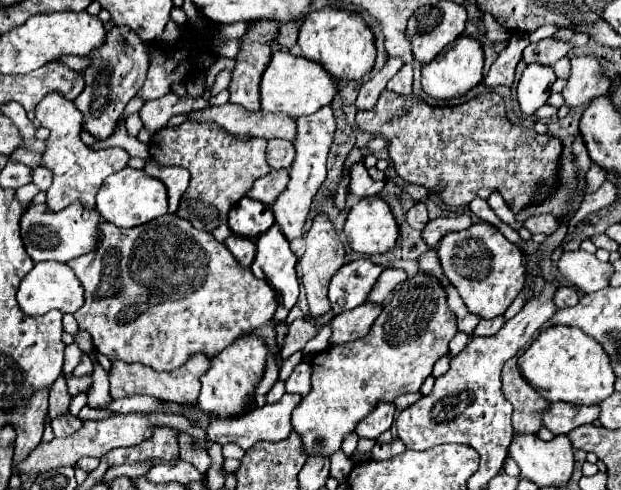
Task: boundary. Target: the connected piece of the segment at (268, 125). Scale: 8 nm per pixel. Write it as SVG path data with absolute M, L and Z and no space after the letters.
M225 103L219 107L207 107L195 113L189 113L193 121L213 121L223 127L227 133L243 133L251 137L263 139L287 139L295 141L297 123L295 117L285 113L263 113L263 111L247 111L245 107Z

